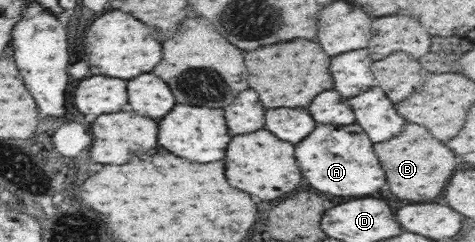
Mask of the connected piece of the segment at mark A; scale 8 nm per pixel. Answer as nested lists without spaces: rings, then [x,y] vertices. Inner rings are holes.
[[[317,125],[307,139],[295,145],[295,157],[307,183],[321,193],[335,197],[367,197],[385,187],[385,175],[373,153],[373,143],[359,125]]]

